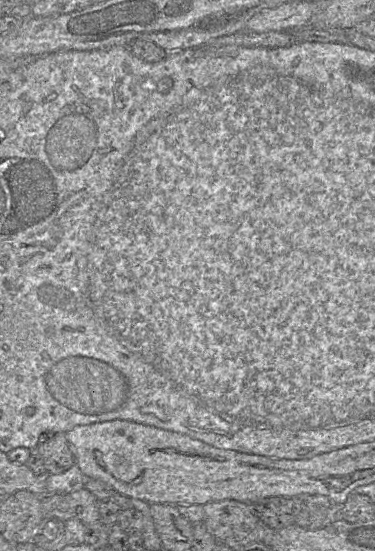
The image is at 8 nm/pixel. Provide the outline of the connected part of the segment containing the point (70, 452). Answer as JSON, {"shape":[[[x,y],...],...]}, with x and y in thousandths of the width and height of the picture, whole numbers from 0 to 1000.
{"shape":[[[176,786],[139,789],[125,802],[101,808],[88,819],[109,828],[131,864],[168,860],[203,840],[197,817]]]}

